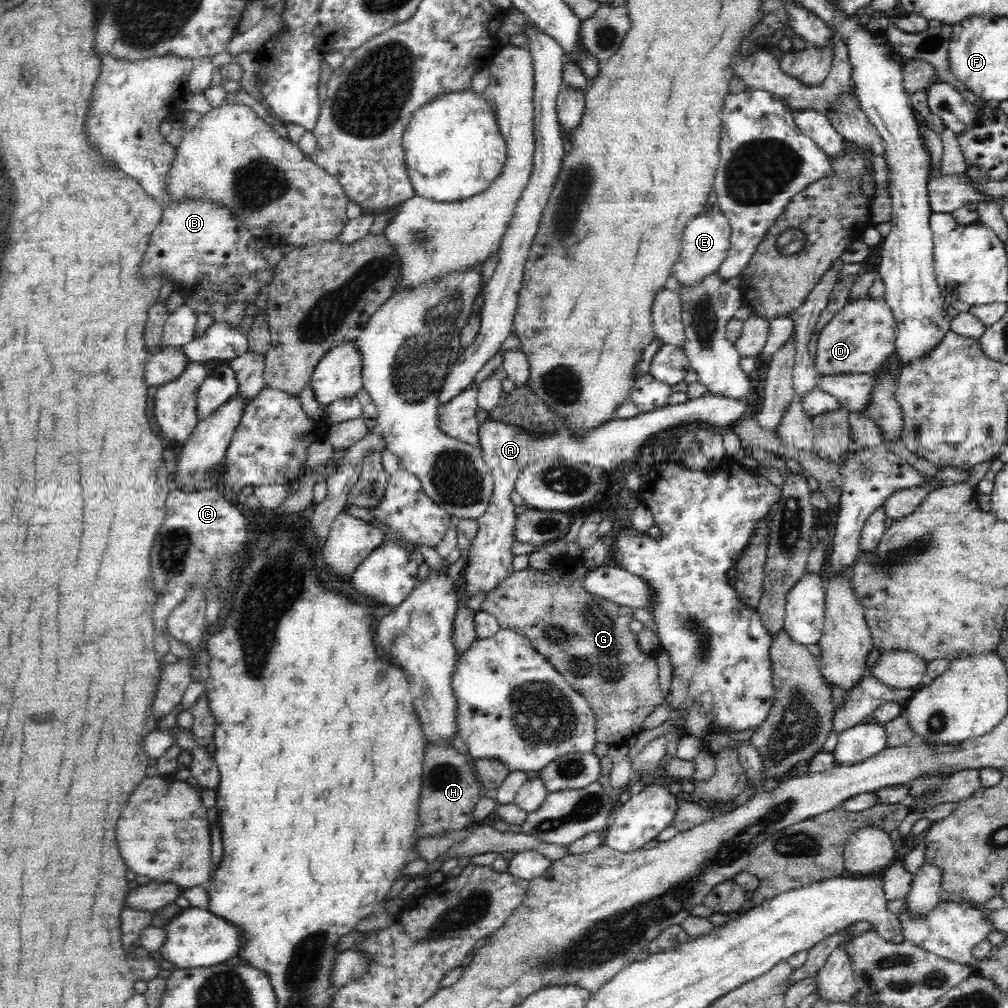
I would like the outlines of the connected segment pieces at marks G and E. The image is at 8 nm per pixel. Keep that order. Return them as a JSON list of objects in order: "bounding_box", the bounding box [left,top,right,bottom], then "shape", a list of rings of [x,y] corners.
[{"bounding_box":[480,555,663,746],"shape":[[[570,555],[568,562],[569,568],[556,564],[554,569],[548,572],[530,566],[514,571],[486,594],[480,609],[495,616],[500,628],[514,629],[526,636],[533,647],[562,674],[568,685],[585,698],[595,715],[598,743],[606,743],[608,746],[630,744],[641,732],[642,723],[649,714],[663,704],[658,666],[654,662],[654,656],[642,654],[638,648],[637,636],[630,631],[633,609],[586,592],[582,580],[589,570],[584,567],[580,556]]]},{"bounding_box":[672,209,730,286],"shape":[[[717,209],[708,214],[700,214],[690,220],[682,234],[677,263],[673,267],[672,276],[678,281],[677,283],[690,286],[695,282],[702,281],[711,273],[717,273],[728,255],[730,232],[729,221]]]}]

